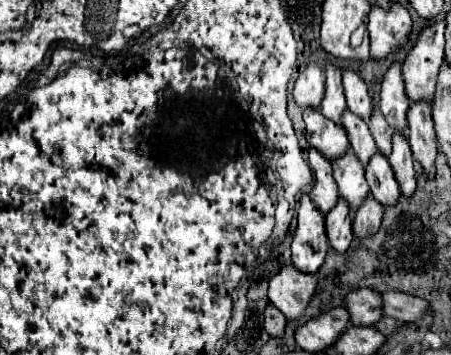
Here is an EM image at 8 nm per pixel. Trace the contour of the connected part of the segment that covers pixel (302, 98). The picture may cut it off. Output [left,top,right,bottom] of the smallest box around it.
[293,64,325,110]

